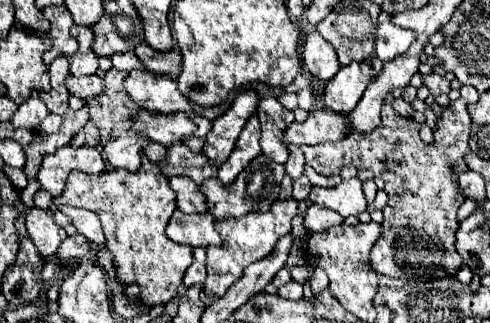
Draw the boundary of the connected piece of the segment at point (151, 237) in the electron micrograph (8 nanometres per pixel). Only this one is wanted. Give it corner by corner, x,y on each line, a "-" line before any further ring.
141,155
139,171
105,171
93,175
93,179
97,181
77,185
77,181
69,175
65,191
55,197
53,203
69,205
71,187
89,187
89,191
85,191
89,207
85,209
95,211
103,223
107,247
113,253
119,281
137,283
141,289
139,297
149,307
175,299
183,283
185,269
193,263
193,249
171,243
171,239
165,235
165,227
177,209
177,203
167,177
161,173
161,167
157,163
151,163
147,155

